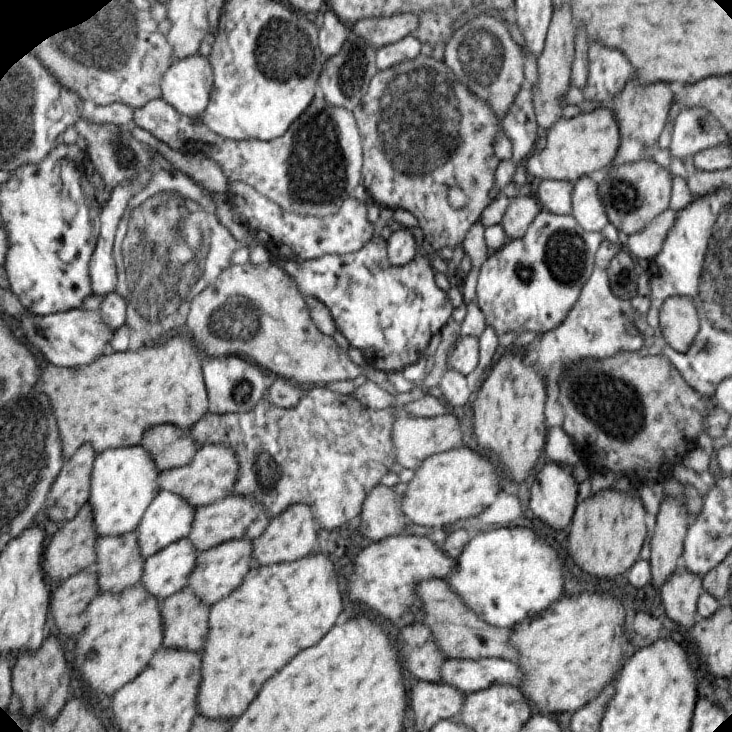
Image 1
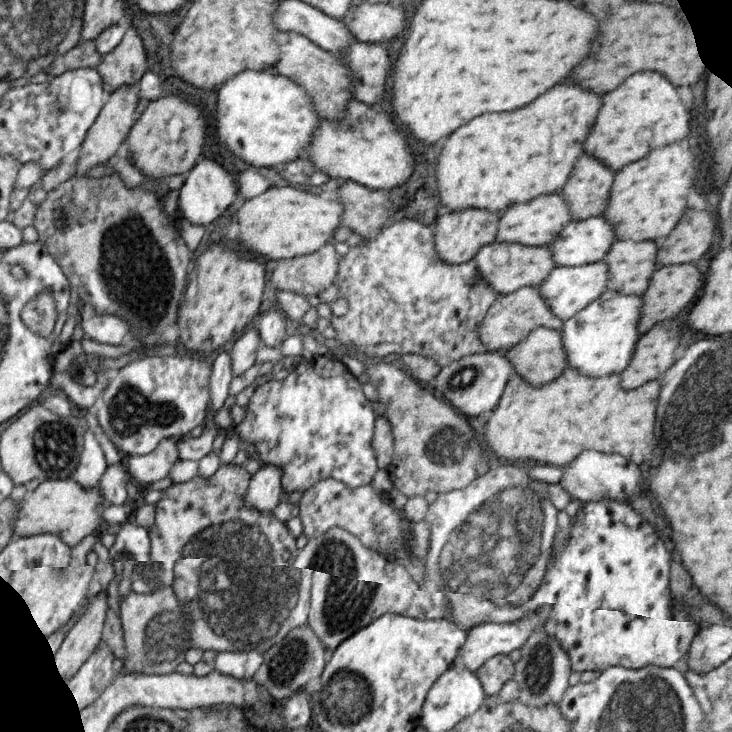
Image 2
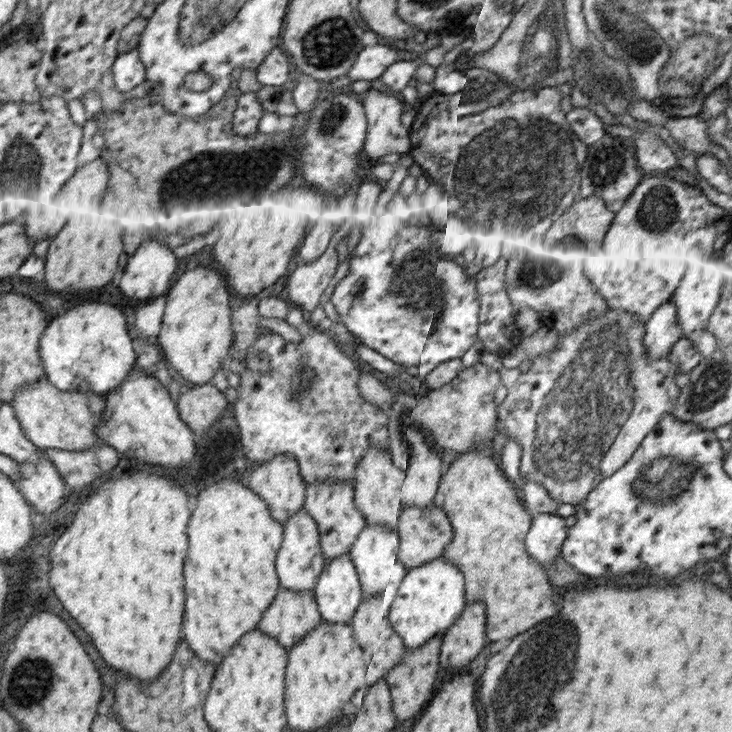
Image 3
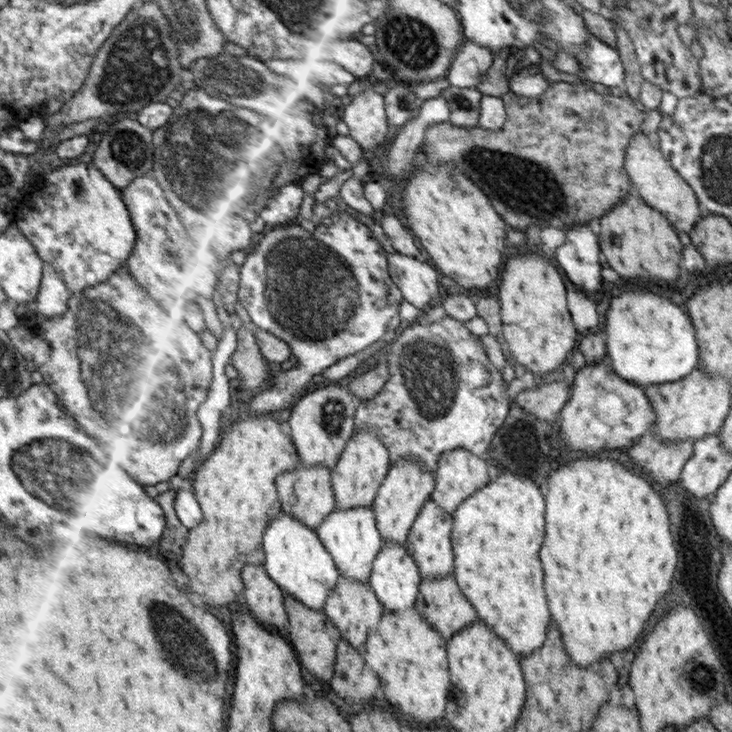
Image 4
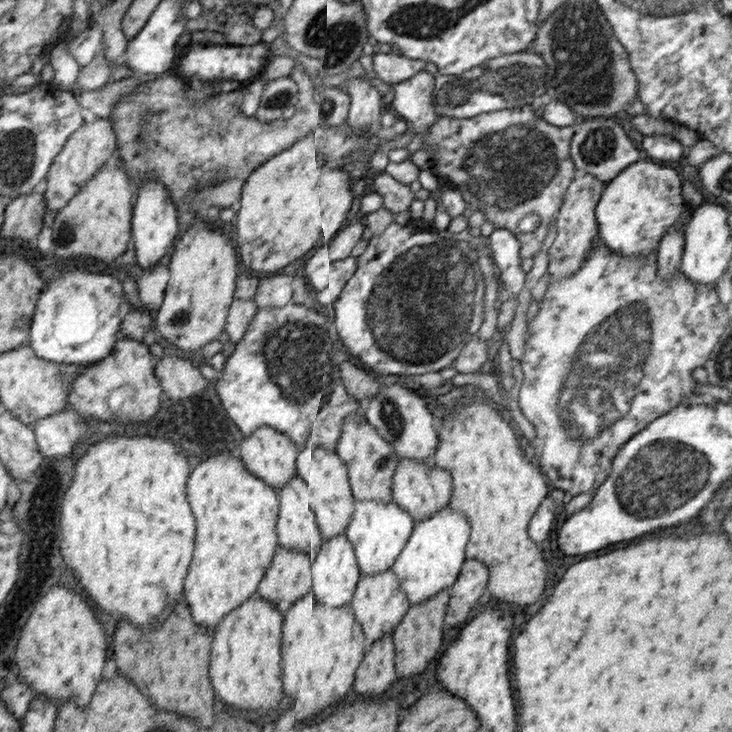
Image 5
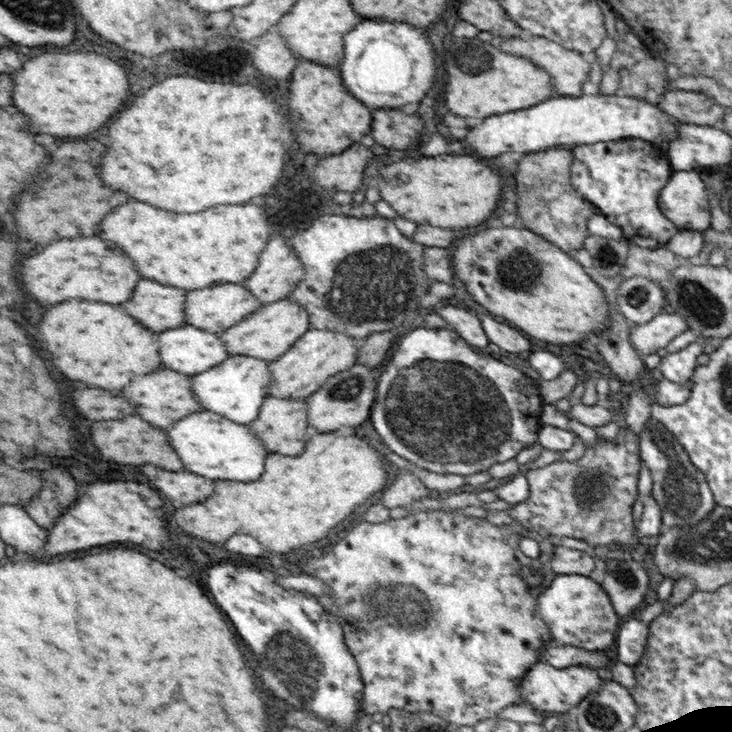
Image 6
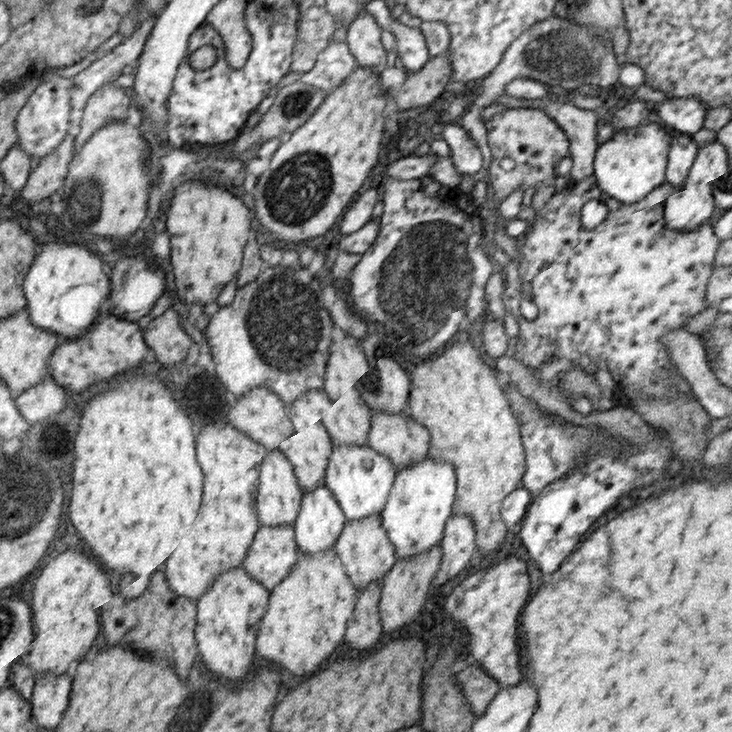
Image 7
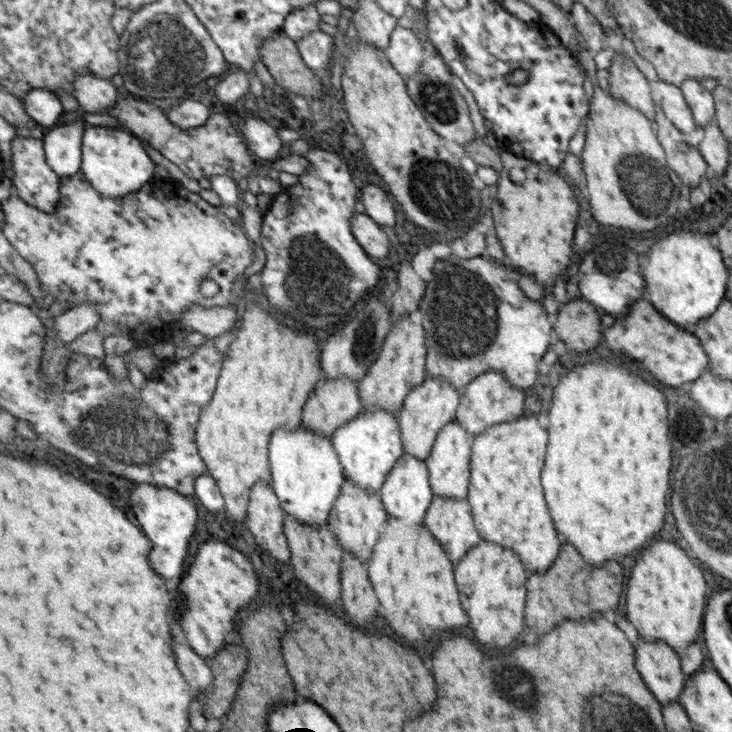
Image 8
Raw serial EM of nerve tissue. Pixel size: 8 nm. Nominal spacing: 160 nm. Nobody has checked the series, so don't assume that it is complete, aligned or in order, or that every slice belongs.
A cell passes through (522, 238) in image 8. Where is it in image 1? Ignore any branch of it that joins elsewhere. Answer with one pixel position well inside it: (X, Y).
(447, 487)

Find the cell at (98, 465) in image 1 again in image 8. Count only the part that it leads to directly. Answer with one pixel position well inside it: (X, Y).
(306, 475)

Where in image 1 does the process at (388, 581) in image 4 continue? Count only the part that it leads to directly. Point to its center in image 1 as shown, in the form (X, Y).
(167, 571)

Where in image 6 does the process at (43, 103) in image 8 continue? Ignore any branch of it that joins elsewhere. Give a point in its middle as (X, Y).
(632, 640)

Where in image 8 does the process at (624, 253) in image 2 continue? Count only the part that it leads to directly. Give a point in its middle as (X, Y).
(356, 517)

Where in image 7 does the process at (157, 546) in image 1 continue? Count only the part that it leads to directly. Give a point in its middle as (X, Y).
(360, 479)

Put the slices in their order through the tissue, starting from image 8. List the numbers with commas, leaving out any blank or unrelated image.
8, 7, 6, 5, 4, 3, 2, 1

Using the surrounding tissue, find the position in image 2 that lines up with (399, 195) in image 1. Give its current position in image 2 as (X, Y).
(267, 517)

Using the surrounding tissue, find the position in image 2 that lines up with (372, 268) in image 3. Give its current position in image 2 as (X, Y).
(282, 409)

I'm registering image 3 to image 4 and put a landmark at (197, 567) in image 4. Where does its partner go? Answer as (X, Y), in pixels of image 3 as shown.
(527, 588)

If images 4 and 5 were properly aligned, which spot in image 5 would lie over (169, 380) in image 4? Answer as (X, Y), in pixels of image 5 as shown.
(563, 398)

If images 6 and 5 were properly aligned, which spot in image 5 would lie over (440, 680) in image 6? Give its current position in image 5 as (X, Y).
(685, 334)

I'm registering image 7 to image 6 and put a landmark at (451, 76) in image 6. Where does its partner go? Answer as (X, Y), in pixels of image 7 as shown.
(94, 243)

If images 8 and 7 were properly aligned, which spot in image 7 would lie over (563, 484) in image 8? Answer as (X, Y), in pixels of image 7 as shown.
(177, 477)

